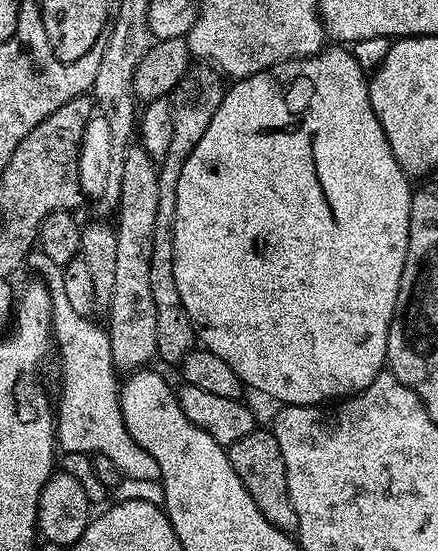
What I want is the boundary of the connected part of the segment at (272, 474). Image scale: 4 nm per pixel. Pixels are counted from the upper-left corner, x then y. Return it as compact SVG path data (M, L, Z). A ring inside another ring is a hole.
M255 429L247 433L247 437L239 437L239 441L232 443L227 450L235 473L239 473L239 481L243 481L247 493L251 493L251 501L259 505L259 513L263 513L275 529L296 532L297 518L295 505L291 505L291 493L287 489L287 469L283 465L279 441L275 441L272 430Z

